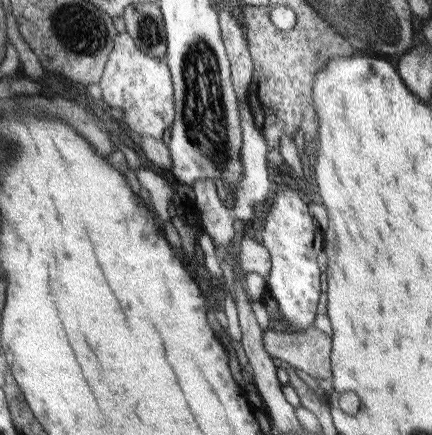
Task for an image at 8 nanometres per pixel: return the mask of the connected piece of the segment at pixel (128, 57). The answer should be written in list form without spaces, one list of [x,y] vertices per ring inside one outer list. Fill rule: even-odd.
[[[127,32],[115,37],[99,84],[103,94],[101,103],[122,109],[123,117],[119,122],[127,135],[138,143],[138,138],[143,136],[161,140],[165,129],[171,127],[175,109],[169,66],[165,59],[149,56],[139,50]]]

